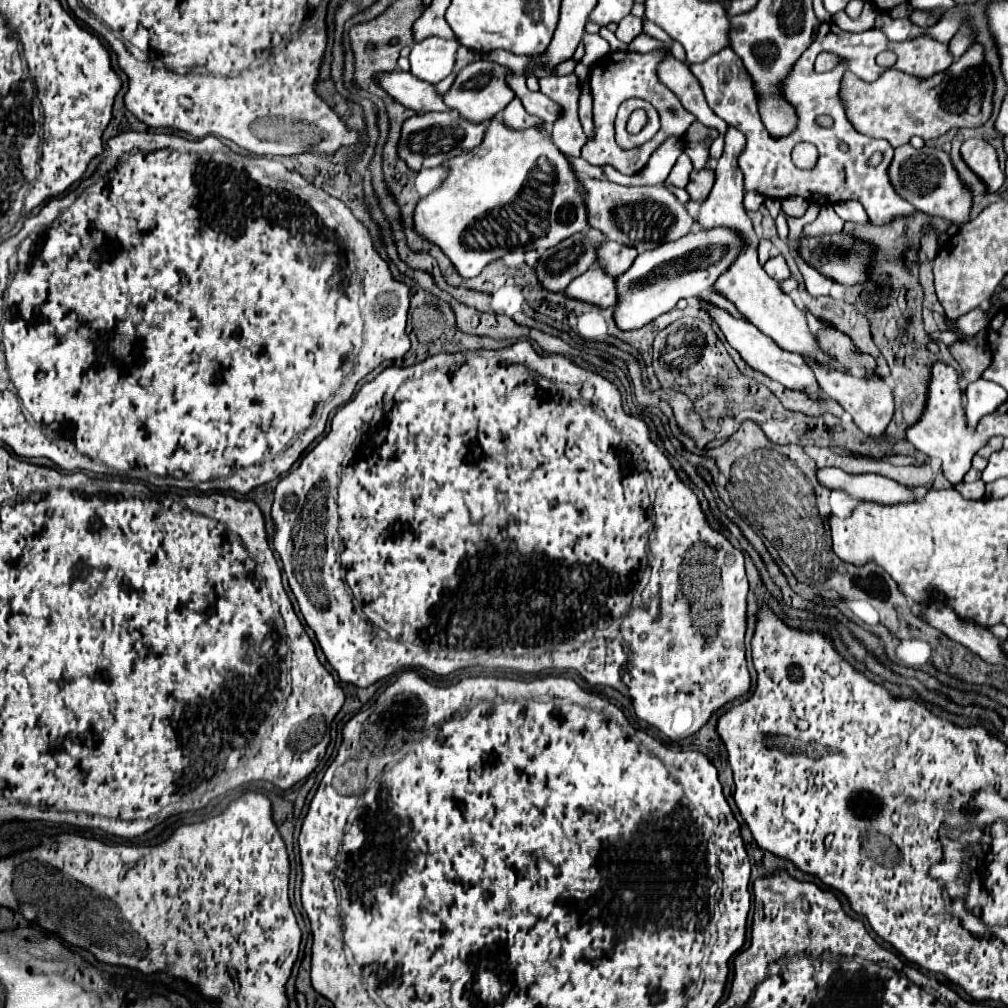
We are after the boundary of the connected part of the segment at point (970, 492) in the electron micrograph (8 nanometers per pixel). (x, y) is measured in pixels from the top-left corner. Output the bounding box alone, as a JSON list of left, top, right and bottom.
[954,479,985,500]

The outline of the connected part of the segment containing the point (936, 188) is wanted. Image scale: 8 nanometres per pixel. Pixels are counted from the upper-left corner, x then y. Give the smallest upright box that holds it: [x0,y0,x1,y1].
[887,144,973,226]

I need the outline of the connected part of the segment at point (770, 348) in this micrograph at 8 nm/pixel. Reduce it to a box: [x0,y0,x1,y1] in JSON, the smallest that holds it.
[695,296,821,398]

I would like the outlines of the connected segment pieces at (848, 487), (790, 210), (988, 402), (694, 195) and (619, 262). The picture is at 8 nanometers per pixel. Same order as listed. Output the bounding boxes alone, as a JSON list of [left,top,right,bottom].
[[815,468,915,504],[781,196,809,216],[965,378,1007,428],[685,168,715,204],[593,240,639,276]]

